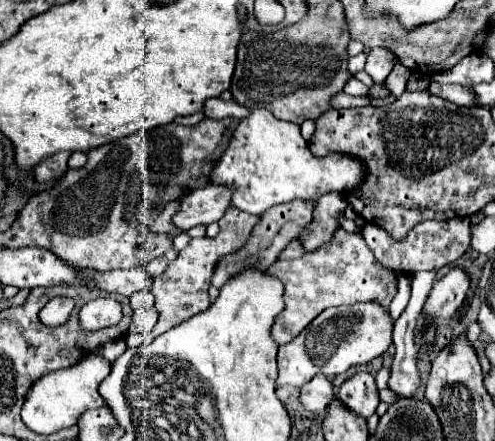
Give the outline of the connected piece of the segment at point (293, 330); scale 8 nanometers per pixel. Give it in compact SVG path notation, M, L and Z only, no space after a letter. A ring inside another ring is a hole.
M340 228L330 244L324 244L318 252L304 254L296 260L276 260L268 270L284 284L284 310L272 324L272 338L276 344L294 340L322 310L340 304L354 304L366 300L378 300L388 306L396 296L396 274L384 268L360 234L350 234Z

